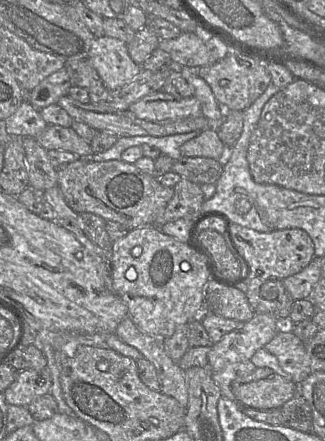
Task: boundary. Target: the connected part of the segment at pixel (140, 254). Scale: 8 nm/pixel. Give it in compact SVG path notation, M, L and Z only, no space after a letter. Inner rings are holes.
M157 225L132 229L124 237L111 242L110 264L112 289L126 304L131 321L143 333L156 338L168 338L178 327L187 325L204 311L204 288L208 283L204 257L186 243L162 233ZM129 268L136 270L137 279L131 281L125 277Z

